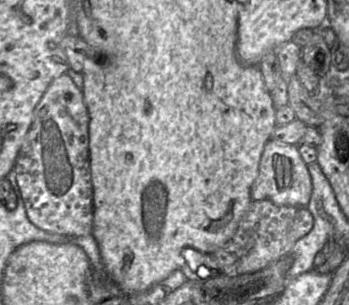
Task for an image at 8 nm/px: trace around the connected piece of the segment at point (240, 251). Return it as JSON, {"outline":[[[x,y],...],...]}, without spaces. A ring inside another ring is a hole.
{"outline":[[[252,200],[232,238],[209,255],[215,260],[220,274],[240,276],[254,273],[288,254],[297,240],[306,235],[312,227],[313,216],[307,207],[276,205],[269,200]]]}

